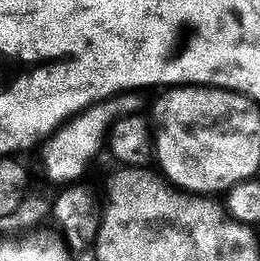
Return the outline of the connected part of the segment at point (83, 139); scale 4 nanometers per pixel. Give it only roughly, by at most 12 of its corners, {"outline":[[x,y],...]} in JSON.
{"outline":[[129,93],[66,119],[40,148],[46,177],[69,185],[134,110]]}

